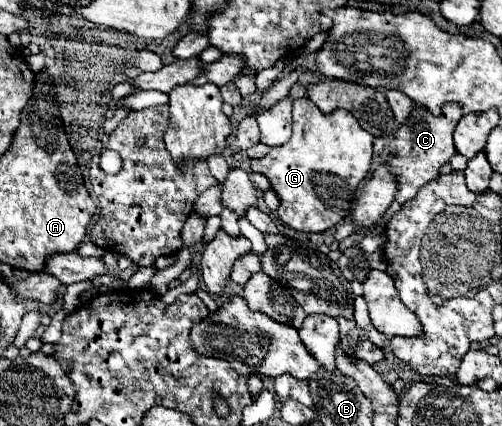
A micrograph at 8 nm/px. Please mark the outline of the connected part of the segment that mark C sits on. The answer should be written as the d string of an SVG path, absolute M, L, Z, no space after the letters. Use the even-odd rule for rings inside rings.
M448 103L442 107L442 115L434 117L426 107L414 107L410 111L410 117L402 123L402 127L394 133L392 145L388 147L386 161L392 165L396 181L398 181L398 191L396 191L396 201L406 203L408 199L414 199L420 187L430 183L432 179L438 177L438 171L444 163L450 161L450 157L456 153L452 133L458 121L462 119L464 111L456 103Z

